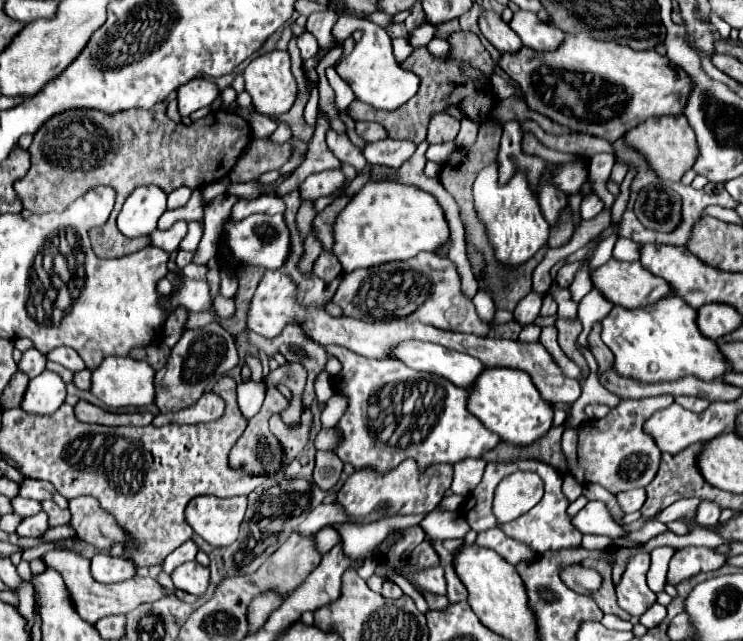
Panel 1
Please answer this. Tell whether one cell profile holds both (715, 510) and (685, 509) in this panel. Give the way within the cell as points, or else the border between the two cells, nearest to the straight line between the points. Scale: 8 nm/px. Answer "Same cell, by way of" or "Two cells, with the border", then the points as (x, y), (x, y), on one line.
Two cells, with the border (696, 525), (695, 515), (700, 500)

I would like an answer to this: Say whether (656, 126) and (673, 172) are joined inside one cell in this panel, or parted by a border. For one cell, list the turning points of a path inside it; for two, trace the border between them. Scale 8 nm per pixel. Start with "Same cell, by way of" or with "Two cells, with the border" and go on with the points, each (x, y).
Same cell, by way of (674, 164)

